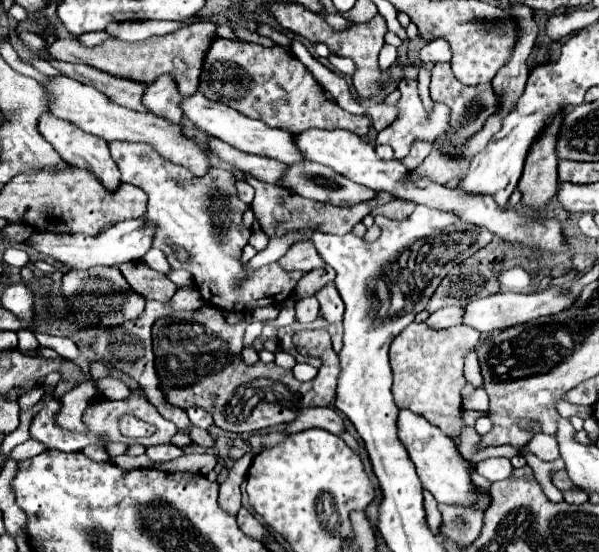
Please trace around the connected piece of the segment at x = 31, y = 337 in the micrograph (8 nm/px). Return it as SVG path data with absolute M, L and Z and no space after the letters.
M20 329L20 331L18 331L18 339L20 339L20 343L18 343L18 349L20 349L20 351L30 353L30 351L36 351L36 349L38 349L38 341L36 341L36 335L34 335L32 331Z

